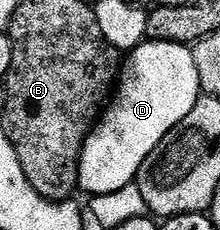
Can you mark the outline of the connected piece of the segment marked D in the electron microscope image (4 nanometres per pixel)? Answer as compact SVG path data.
M145 41L127 52L118 76L118 86L96 126L84 140L80 154L79 190L94 196L133 186L142 161L150 157L154 145L158 145L158 141L162 141L162 137L166 137L166 133L170 133L170 129L174 129L174 125L194 109L200 98L198 68L194 65L191 46Z

